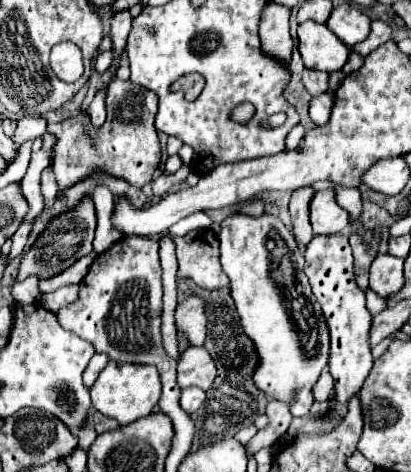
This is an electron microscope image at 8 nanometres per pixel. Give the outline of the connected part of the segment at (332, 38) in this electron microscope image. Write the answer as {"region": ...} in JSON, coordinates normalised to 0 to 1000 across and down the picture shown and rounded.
{"region":[[[762,42],[727,51],[727,110],[747,144],[820,153],[849,123],[849,102],[791,55]]]}

